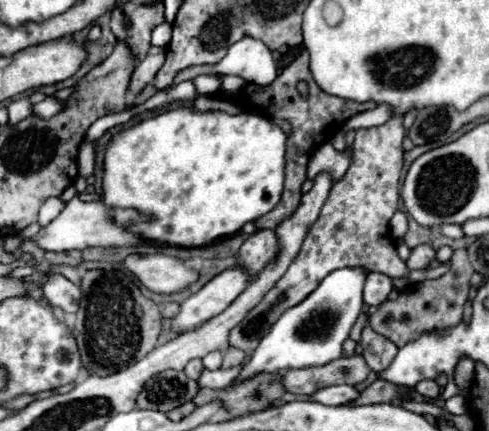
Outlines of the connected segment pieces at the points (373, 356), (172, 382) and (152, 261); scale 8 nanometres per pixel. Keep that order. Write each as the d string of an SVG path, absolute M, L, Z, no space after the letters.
M369 326L363 328L361 346L363 346L365 362L375 372L381 372L383 368L387 368L387 364L391 364L391 360L395 358L395 352L397 352L397 346L391 340L387 340L381 334L377 334Z
M163 370L157 376L153 376L151 382L149 380L145 382L143 390L137 396L137 408L149 410L149 404L151 404L151 408L155 408L159 412L169 412L185 402L191 402L197 396L197 392L199 392L199 384L195 380L191 380L189 376L185 376L183 370Z
M131 254L123 262L151 292L175 294L197 282L199 270L185 266L185 260L167 254Z

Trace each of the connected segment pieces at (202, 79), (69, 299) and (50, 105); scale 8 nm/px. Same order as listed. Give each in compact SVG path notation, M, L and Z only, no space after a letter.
M201 74L197 78L193 78L197 92L199 94L215 94L217 90L221 90L221 80L217 74Z
M49 274L47 282L43 284L43 296L51 306L59 306L67 314L75 314L79 310L81 290L61 274Z
M47 96L43 102L33 106L33 114L47 118L47 116L55 116L55 112L59 112L59 108L63 108L63 102L57 100L55 96Z

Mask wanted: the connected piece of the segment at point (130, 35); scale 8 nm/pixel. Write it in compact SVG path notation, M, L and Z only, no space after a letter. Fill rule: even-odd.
M125 2L111 12L111 30L117 40L127 42L135 60L143 60L145 52L151 46L151 32L155 26L163 24L163 2L153 6L143 6L137 2ZM129 18L131 26L125 26L123 20Z

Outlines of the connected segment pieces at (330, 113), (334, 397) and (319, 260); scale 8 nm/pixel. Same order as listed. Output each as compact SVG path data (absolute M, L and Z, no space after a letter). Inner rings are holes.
M303 50L303 52L275 78L275 82L271 82L269 86L263 86L263 88L257 86L257 84L245 84L245 86L239 90L239 94L235 94L233 100L235 100L235 104L237 104L243 112L255 112L255 114L261 114L261 116L265 116L265 118L269 118L269 120L287 120L287 122L291 124L291 134L287 136L285 188L283 188L283 196L281 196L279 204L277 204L271 212L259 216L259 218L255 220L255 226L257 226L257 228L271 228L271 230L273 230L281 220L285 220L287 216L291 216L291 214L297 210L297 206L299 206L299 202L301 202L301 186L303 186L303 182L307 180L305 170L307 170L307 162L309 162L311 154L313 154L321 144L329 142L329 140L343 128L343 124L345 124L351 116L359 114L359 112L365 112L365 110L369 110L369 108L375 106L373 100L369 100L369 102L353 102L353 100L345 100L345 98L339 98L339 96L329 96L329 94L325 94L325 92L317 86L317 82L313 80L313 76L311 76L307 50ZM299 80L309 82L309 98L305 98L305 100L299 96L299 92L297 92L297 88L295 88L295 84L297 84Z
M325 386L325 388L315 390L309 396L309 400L327 404L327 406L341 406L355 400L355 396L359 396L359 392L353 386Z
M395 114L381 126L357 130L351 146L353 158L347 174L333 184L317 222L311 226L299 256L291 262L283 278L263 296L263 300L229 332L229 346L251 352L269 332L271 324L287 310L305 300L323 276L337 268L365 266L369 272L383 272L391 278L407 280L409 268L397 256L395 240L389 232L389 220L399 202L399 178L403 168L403 114Z

